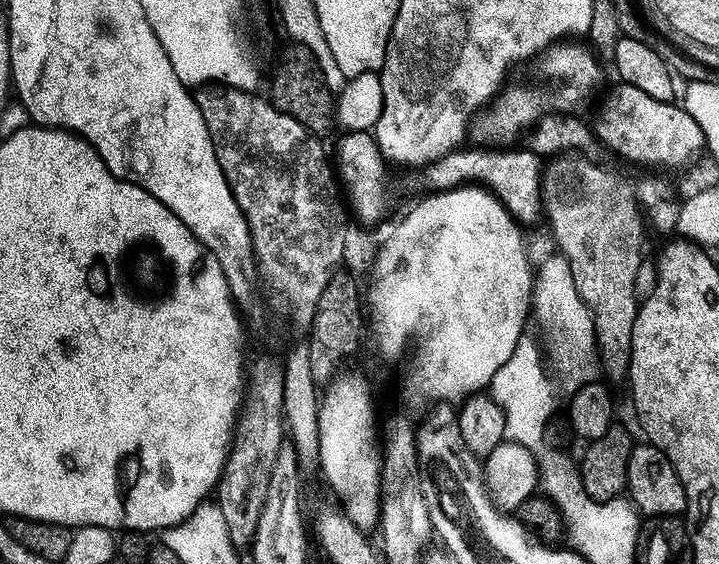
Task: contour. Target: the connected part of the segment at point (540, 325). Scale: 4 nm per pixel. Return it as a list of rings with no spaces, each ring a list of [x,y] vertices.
[[[553,254],[544,265],[539,265],[532,289],[532,311],[521,336],[515,337],[514,354],[506,358],[506,366],[494,374],[490,395],[505,414],[505,437],[514,443],[536,450],[544,444],[544,427],[551,416],[557,415],[572,399],[583,384],[589,383],[598,372],[596,331],[592,325],[592,313],[580,297],[580,291],[572,277],[565,256]]]

